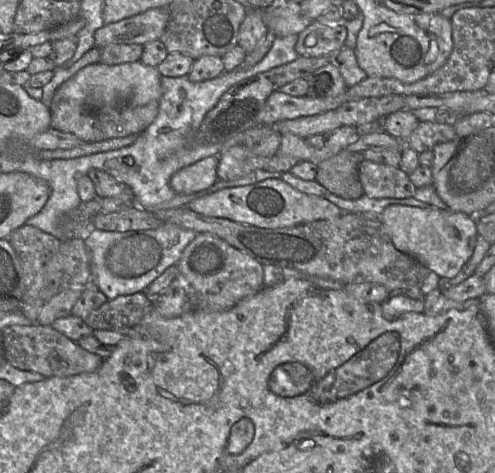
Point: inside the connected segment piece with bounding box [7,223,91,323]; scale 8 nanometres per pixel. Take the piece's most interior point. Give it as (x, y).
(50, 266)

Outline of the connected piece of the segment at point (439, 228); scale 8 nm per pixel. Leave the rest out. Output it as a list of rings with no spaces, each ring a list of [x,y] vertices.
[[[398,204],[389,205],[382,212],[381,222],[397,250],[415,258],[422,265],[439,275],[443,281],[451,280],[460,272],[472,256],[478,238],[476,216],[451,210],[441,210],[436,207],[423,209]]]

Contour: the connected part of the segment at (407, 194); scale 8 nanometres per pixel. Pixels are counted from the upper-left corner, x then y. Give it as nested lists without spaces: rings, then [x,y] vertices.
[[[362,159],[358,176],[364,195],[373,199],[410,198],[417,187],[399,167],[393,167]]]

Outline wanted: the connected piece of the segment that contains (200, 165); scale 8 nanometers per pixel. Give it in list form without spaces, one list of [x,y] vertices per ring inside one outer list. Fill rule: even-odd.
[[[209,156],[182,168],[170,178],[170,187],[180,195],[189,195],[210,188],[218,179],[219,157]]]

